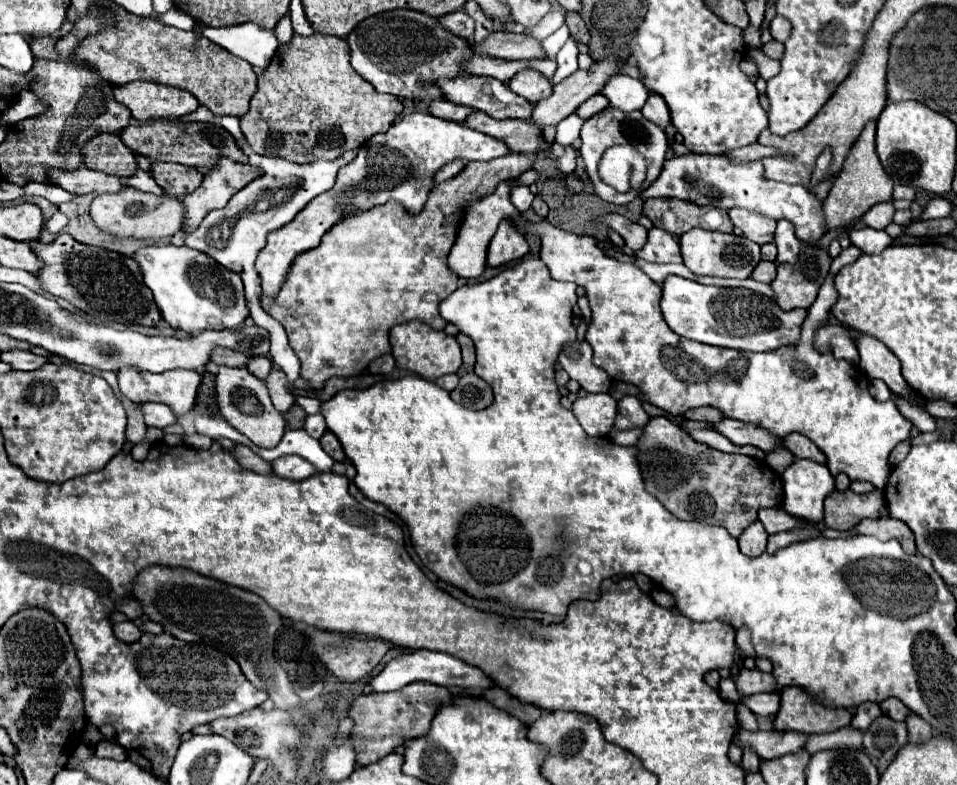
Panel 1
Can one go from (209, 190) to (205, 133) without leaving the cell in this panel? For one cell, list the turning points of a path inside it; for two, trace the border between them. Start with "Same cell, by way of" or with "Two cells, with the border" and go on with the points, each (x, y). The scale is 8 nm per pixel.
Two cells, with the border (204, 172), (209, 171), (220, 157), (227, 157), (235, 162), (248, 163)

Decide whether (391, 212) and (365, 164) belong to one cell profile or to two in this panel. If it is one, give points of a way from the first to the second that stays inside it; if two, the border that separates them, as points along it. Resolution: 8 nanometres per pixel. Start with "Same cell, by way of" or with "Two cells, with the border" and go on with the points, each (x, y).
Two cells, with the border (360, 213), (387, 202), (395, 201), (402, 204), (403, 208), (411, 216), (419, 214)

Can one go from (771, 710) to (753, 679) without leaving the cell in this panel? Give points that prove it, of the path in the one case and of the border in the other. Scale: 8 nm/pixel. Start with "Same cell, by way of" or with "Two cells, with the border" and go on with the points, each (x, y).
Two cells, with the border (742, 697), (753, 696), (753, 694), (779, 692)

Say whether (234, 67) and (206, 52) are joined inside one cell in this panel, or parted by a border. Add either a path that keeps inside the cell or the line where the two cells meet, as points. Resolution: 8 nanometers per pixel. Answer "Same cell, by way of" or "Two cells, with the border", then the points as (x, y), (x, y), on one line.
Same cell, by way of (220, 58)

